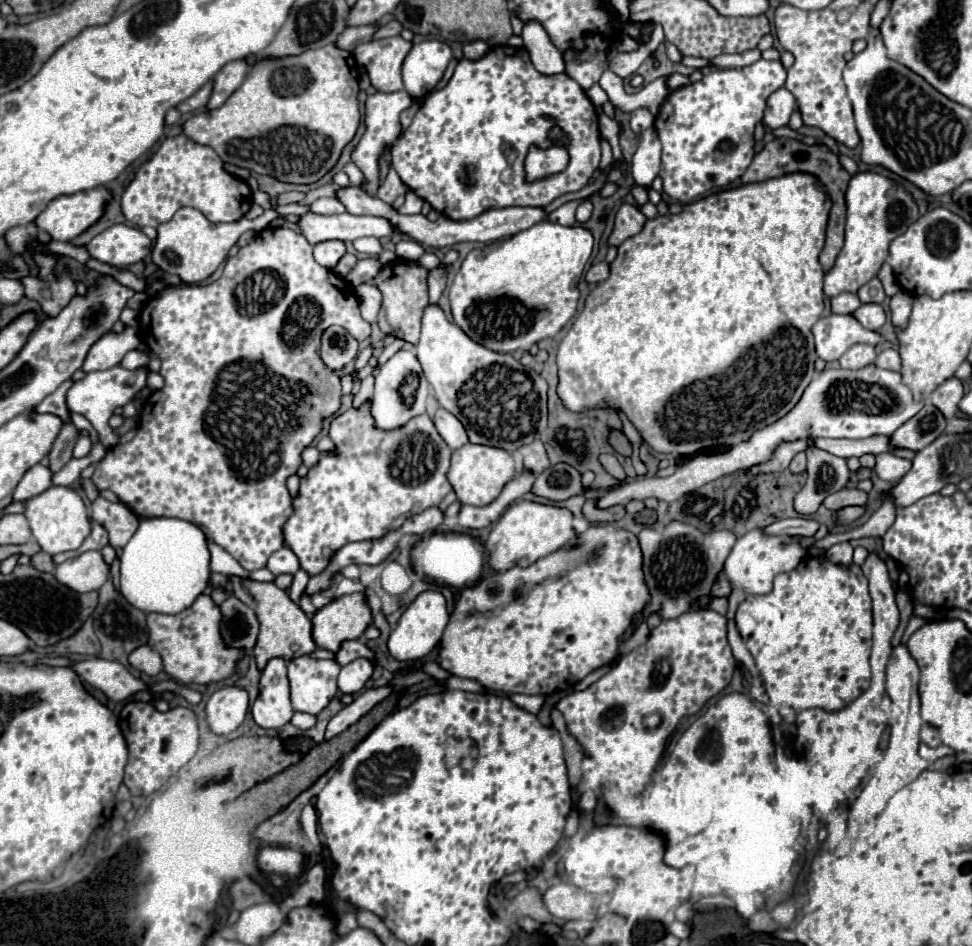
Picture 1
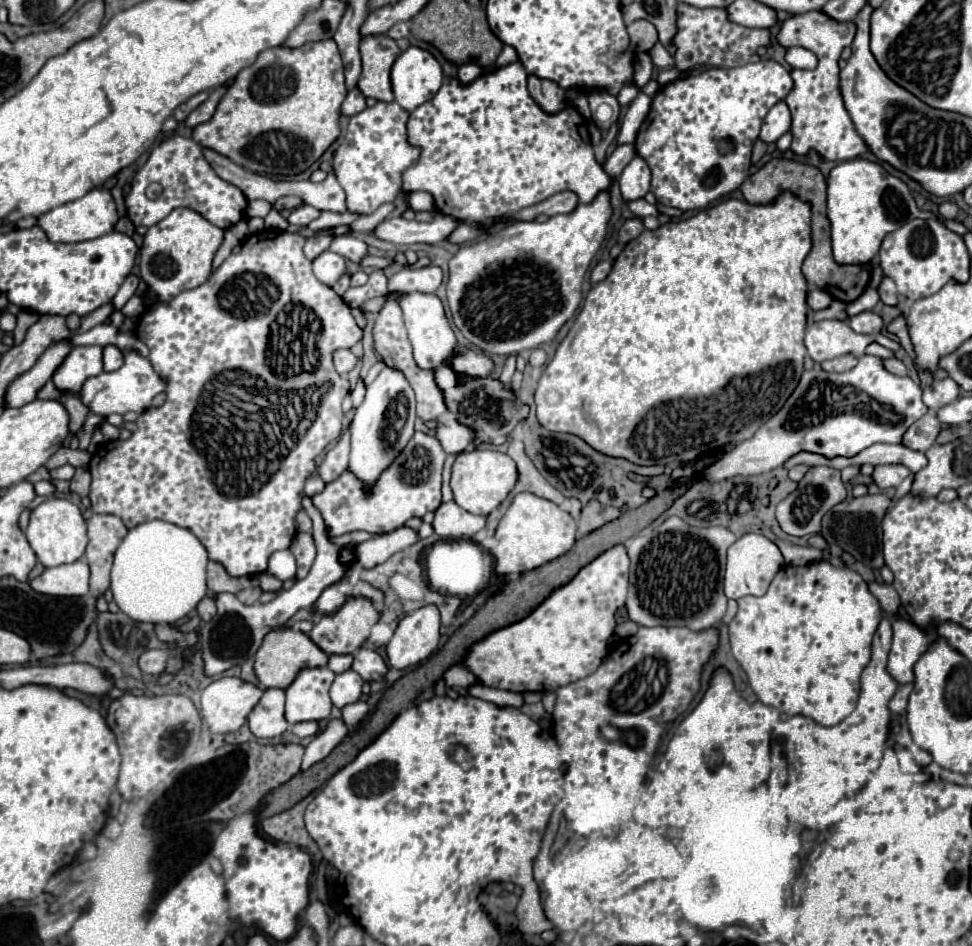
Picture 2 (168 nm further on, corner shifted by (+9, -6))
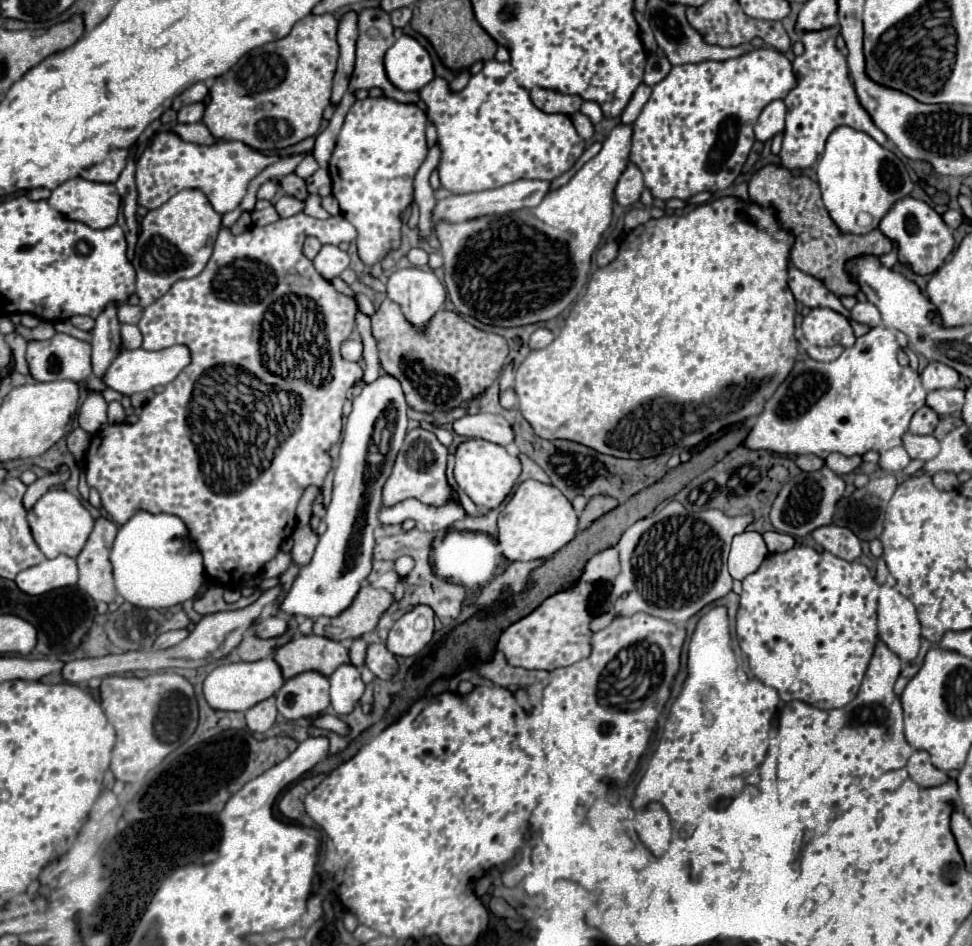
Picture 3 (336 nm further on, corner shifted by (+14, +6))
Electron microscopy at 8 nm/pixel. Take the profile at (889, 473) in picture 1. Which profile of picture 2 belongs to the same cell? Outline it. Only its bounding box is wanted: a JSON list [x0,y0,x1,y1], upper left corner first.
[873,464,911,490]

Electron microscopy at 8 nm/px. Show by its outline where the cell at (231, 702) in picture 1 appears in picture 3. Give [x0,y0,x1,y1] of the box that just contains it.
[204,658,284,712]

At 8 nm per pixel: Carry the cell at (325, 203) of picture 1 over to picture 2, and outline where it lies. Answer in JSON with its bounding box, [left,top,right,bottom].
[289,204,321,226]

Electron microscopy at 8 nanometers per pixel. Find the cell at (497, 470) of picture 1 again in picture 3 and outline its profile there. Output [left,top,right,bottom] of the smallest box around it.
[454,440,520,510]

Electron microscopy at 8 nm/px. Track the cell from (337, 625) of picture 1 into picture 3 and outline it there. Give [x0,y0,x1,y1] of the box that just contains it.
[314,584,394,640]

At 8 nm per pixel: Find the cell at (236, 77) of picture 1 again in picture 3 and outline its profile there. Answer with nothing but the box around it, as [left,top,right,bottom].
[178,104,204,124]

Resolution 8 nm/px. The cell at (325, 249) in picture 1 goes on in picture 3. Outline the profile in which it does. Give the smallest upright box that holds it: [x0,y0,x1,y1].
[314,246,350,280]

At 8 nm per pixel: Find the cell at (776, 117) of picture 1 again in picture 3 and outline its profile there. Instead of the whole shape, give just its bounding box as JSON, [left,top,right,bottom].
[756,100,786,142]

